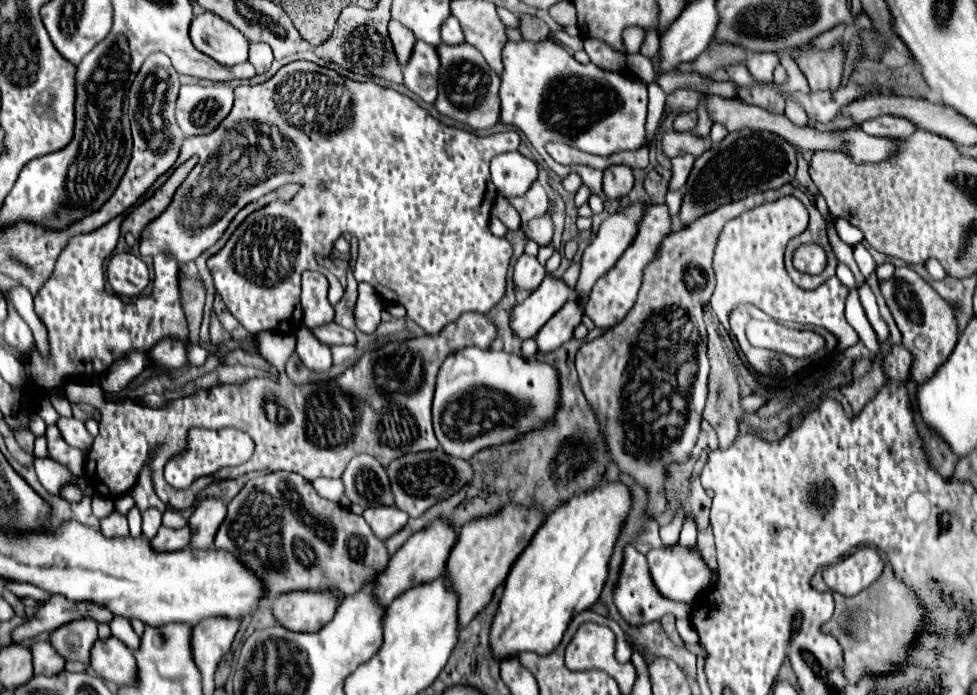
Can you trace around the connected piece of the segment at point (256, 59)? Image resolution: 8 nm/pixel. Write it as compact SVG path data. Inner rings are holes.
M251 42L249 44L249 62L255 66L257 74L267 72L271 62L273 62L273 54L271 54L269 44L265 44L265 42Z

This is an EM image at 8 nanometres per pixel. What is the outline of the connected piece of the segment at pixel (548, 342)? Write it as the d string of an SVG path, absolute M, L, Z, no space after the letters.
M571 298L543 328L537 332L535 342L541 354L547 354L551 350L557 350L561 344L565 344L571 336L575 326L581 322L583 306Z

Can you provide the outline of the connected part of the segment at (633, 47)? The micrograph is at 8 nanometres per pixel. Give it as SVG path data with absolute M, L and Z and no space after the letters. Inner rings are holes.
M639 26L628 27L623 31L622 39L629 54L637 54L639 52L639 48L641 48L641 44L645 40L645 34L647 34L647 30Z

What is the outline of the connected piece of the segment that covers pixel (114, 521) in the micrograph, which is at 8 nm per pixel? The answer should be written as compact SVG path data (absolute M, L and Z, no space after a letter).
M111 512L111 516L101 520L101 534L103 536L127 536L129 528L125 524L125 516L119 512Z

